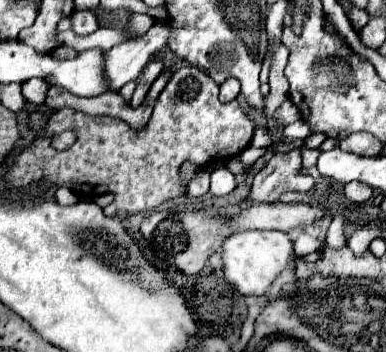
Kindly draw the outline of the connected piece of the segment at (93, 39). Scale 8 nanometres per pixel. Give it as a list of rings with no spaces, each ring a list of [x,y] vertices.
[[[98,28],[96,32],[86,34],[86,36],[78,36],[72,30],[56,32],[58,46],[70,46],[76,52],[86,52],[86,50],[92,50],[92,48],[110,50],[112,46],[122,44],[126,40],[130,40],[130,36],[122,28]]]

